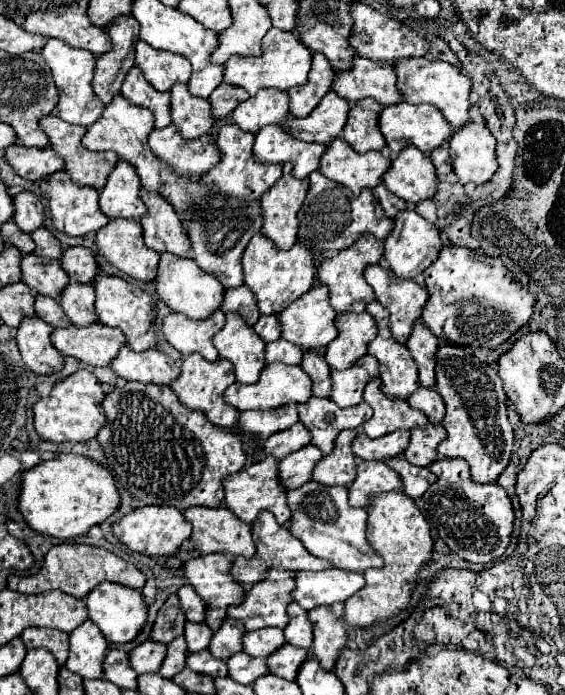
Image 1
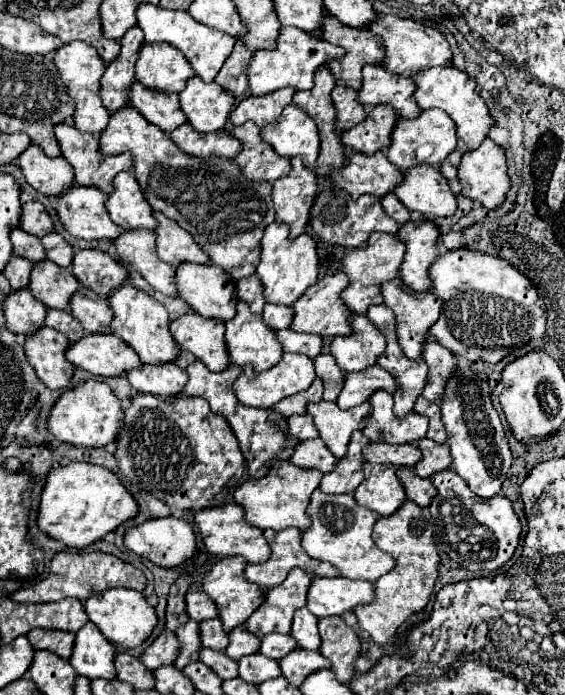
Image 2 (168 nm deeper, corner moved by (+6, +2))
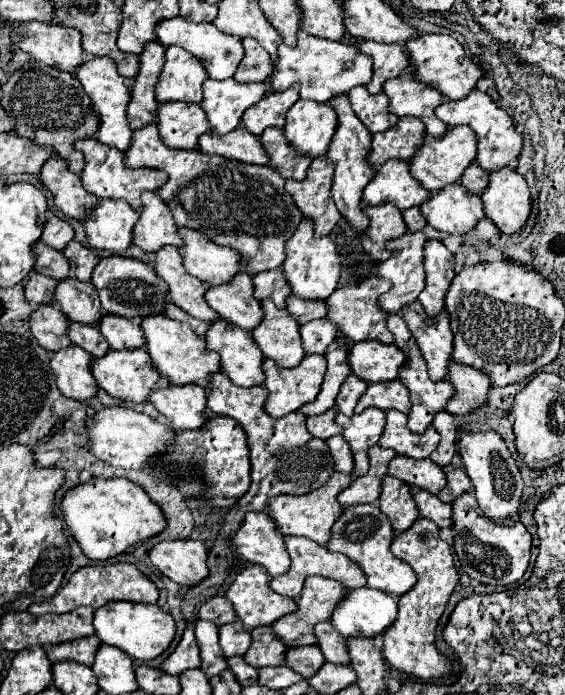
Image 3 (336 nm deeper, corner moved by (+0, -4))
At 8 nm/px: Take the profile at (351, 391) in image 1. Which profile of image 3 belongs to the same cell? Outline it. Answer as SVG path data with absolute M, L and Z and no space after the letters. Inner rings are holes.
M387 381L387 383L371 383L367 391L359 397L355 413L365 411L367 407L377 407L377 409L397 409L407 413L411 403L407 395L407 387L403 387L399 381Z

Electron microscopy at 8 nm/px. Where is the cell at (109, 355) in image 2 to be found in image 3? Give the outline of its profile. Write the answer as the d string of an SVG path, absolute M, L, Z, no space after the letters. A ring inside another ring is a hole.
M109 349L107 355L95 357L91 361L91 373L93 373L97 385L103 387L109 395L125 399L125 401L137 401L137 403L145 401L151 389L163 389L169 385L167 377L163 377L163 375L159 375L159 371L155 371L145 349L123 349L123 351Z

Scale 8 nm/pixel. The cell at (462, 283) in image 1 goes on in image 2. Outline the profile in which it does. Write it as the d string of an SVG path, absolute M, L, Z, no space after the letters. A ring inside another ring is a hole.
M471 249L447 251L431 265L431 279L431 291L445 305L455 297L455 307L443 307L439 321L429 331L453 355L495 365L531 339L543 339L547 323L545 301L509 261ZM461 315L467 315L467 321Z

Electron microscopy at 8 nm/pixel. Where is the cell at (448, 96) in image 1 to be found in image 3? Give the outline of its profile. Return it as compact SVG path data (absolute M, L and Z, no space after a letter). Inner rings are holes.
M473 89L467 97L459 99L459 101L445 99L439 107L435 107L435 115L447 125L469 125L475 131L475 135L477 135L475 163L479 163L479 167L483 167L485 171L495 171L499 167L505 167L505 165L509 165L509 161L513 161L521 153L523 137L515 131L513 119L507 115L507 111L497 107L487 93L483 93L479 89Z

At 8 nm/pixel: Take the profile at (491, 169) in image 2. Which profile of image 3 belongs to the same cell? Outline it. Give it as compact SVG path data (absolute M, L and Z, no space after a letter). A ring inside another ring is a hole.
M501 167L489 173L489 185L479 195L483 199L485 215L503 231L517 233L523 229L529 211L531 195L529 185L511 167Z

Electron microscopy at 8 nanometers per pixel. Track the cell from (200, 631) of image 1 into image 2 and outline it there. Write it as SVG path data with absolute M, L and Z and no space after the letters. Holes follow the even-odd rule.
M219 617L201 621L201 641L203 641L203 647L215 649L215 651L223 651L229 645L229 637Z

